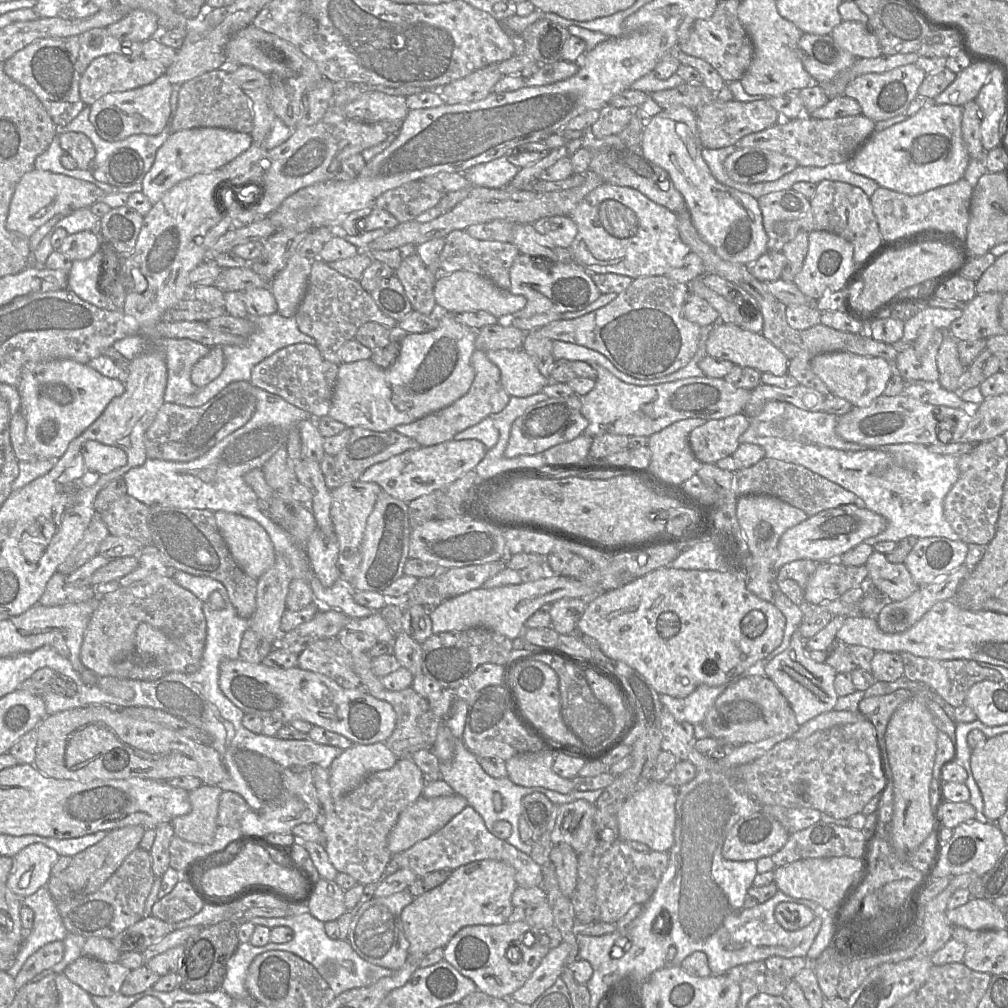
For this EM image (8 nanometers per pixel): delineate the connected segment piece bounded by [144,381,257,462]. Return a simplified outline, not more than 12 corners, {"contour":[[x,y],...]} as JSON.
{"contour":[[249,381],[199,407],[164,402],[145,434],[150,459],[188,462],[244,426]]}

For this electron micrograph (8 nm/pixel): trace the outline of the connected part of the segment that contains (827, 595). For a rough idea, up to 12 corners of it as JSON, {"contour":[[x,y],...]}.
{"contour":[[820,562],[804,593],[806,604],[837,600],[866,585],[865,565]]}

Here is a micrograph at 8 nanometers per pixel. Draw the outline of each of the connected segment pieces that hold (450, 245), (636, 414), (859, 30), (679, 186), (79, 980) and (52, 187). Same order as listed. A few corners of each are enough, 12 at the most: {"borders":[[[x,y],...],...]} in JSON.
{"borders":[[[451,231],[428,267],[435,281],[469,271],[510,289],[512,242]],[[597,364],[583,434],[650,437],[679,420],[742,413],[723,378],[635,386]],[[842,21],[830,35],[856,58],[882,55],[867,24]],[[696,111],[645,121],[641,149],[724,260],[767,252],[757,199],[718,182]],[[82,955],[62,973],[91,996],[120,992],[130,972]],[[34,168],[16,185],[6,227],[30,238],[54,216],[106,193]]]}

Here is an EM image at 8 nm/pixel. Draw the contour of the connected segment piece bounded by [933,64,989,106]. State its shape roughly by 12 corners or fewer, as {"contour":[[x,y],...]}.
{"contour":[[970,64],[934,103],[963,106],[975,100],[989,77]]}

